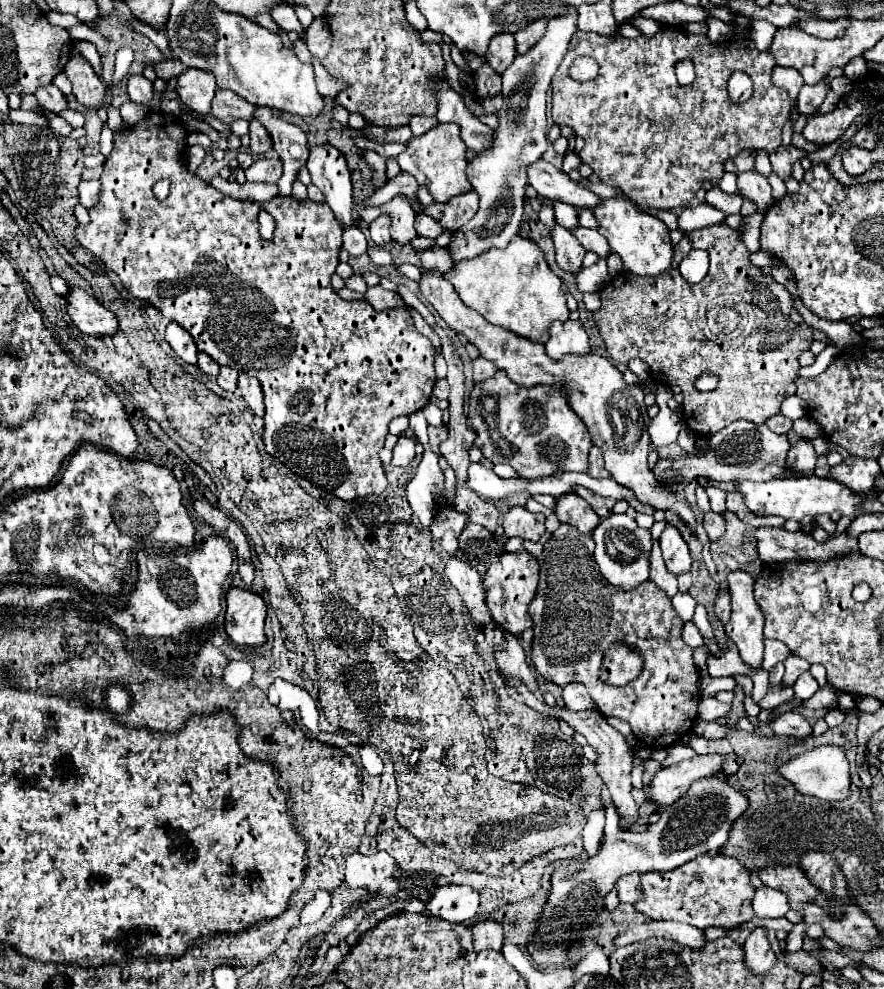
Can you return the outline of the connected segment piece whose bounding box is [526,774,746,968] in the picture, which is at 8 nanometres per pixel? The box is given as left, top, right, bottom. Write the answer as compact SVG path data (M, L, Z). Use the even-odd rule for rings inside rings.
M706 778L694 782L690 790L674 804L664 806L660 819L650 824L644 832L630 832L618 826L618 814L610 802L606 802L606 828L604 840L598 852L576 864L560 866L550 878L550 894L542 906L542 914L536 920L536 932L526 944L530 958L540 968L560 966L570 958L570 946L578 942L580 934L588 930L604 908L606 894L616 886L618 878L628 874L648 872L672 872L674 868L690 862L692 858L708 852L716 852L728 838L730 822L746 808L746 796L738 788L728 786L718 778Z

